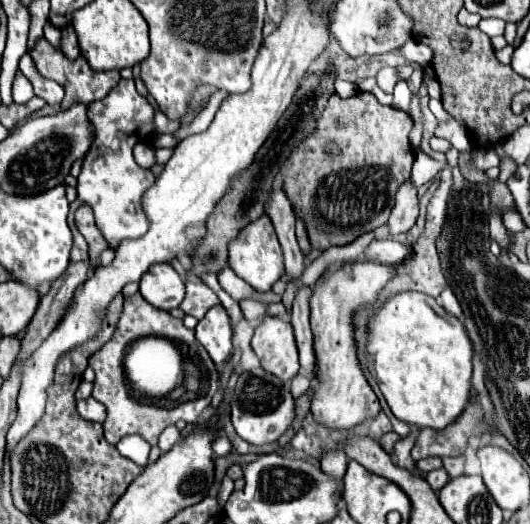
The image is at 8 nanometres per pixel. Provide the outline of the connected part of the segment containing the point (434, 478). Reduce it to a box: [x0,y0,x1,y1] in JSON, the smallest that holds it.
[425,469,449,493]

